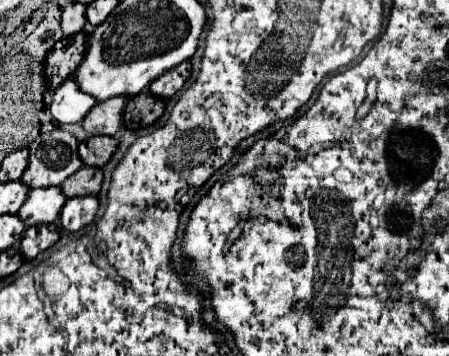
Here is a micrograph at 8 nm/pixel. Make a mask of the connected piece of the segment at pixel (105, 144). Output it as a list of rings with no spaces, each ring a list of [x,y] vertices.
[[[91,136],[79,144],[79,156],[83,166],[103,168],[117,148],[117,140],[109,136]]]

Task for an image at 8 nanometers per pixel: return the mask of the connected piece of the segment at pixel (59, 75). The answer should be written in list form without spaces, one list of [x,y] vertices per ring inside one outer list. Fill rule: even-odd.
[[[75,34],[59,40],[45,56],[45,86],[55,90],[61,86],[81,64],[85,52],[85,34]]]

